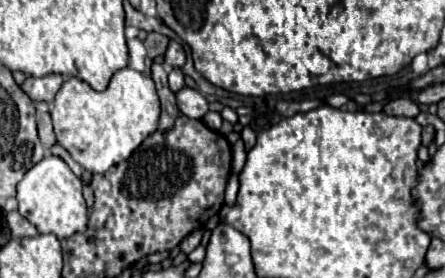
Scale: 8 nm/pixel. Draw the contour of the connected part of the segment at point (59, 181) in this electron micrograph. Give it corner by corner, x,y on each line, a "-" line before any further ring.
48,155
36,163
18,183
18,211
32,225
36,225
40,233
54,233
58,239
86,231
88,223
88,209
82,197
82,181
60,157
54,155

